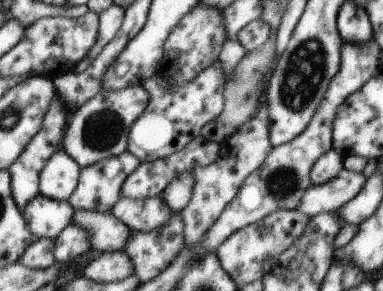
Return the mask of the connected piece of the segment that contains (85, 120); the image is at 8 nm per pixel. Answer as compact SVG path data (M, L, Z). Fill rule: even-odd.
M142 85L128 86L116 91L100 91L90 101L81 105L68 119L60 145L81 168L99 161L118 157L127 151L127 141L132 124L146 109L149 93Z

